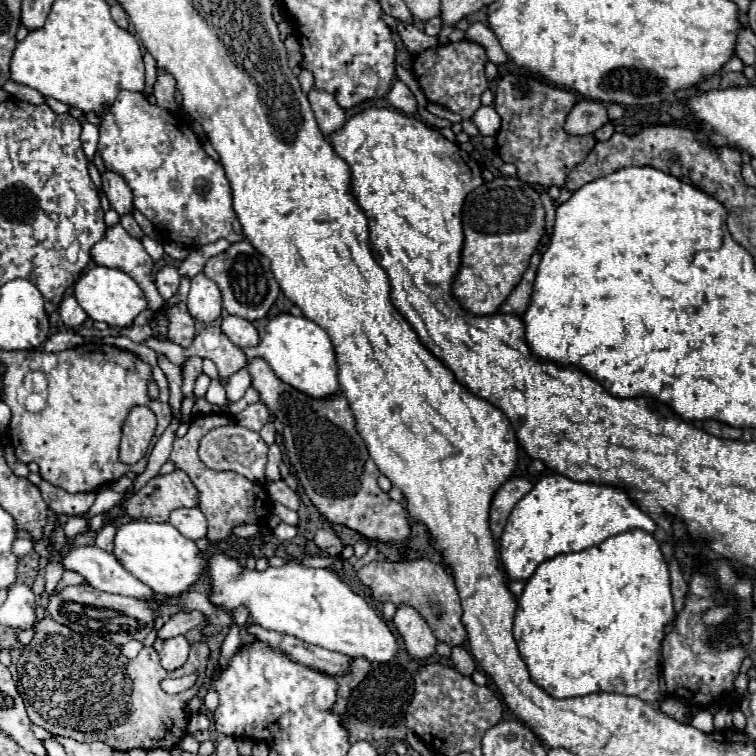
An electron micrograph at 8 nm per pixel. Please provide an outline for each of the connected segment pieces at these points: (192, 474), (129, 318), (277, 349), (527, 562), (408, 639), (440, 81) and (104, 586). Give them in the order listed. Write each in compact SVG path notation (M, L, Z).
M208 413L208 415L196 415L190 421L190 429L182 439L174 441L174 449L170 455L170 461L176 465L176 469L182 469L188 473L188 477L192 479L192 483L198 487L200 491L200 503L198 507L202 509L202 513L208 519L208 541L228 541L232 535L232 529L236 525L246 525L246 523L260 523L262 519L266 521L266 517L272 513L272 501L268 499L264 487L260 487L258 483L248 481L246 477L240 477L240 473L232 473L232 471L214 471L208 469L200 457L198 457L198 445L200 439L204 437L204 433L220 427L220 425L230 425L234 423L234 417L226 417L228 413Z
M102 265L90 267L76 283L74 283L74 297L86 315L94 321L104 321L110 327L128 327L132 325L134 317L146 309L146 297L138 283L120 269L110 269Z
M286 311L270 317L256 351L272 367L280 381L300 389L302 393L308 393L310 397L330 397L338 393L338 367L334 347L326 331L314 321L290 315Z
M546 475L512 509L500 537L498 553L508 579L528 581L542 561L562 553L584 551L630 529L654 533L656 523L634 501L630 501L624 489L578 483L564 475Z
M398 607L394 615L394 625L404 641L406 653L414 661L426 661L436 653L436 637L432 635L426 621L412 607Z
M462 39L458 43L446 43L424 49L422 53L414 55L412 69L428 101L448 107L450 111L462 115L464 119L472 119L476 109L482 105L480 103L482 91L488 89L488 79L484 75L486 63L488 63L486 49L476 41Z
M74 545L70 551L60 559L62 567L74 573L80 573L86 583L92 587L106 591L106 593L118 593L126 597L136 599L154 599L154 593L148 585L138 581L134 575L130 575L112 553L96 547L96 545Z

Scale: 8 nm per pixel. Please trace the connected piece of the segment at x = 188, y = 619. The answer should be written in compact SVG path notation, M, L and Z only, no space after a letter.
M198 611L192 613L176 613L172 615L160 629L158 629L158 637L162 641L178 637L178 635L186 635L192 627L198 627L204 621L204 617Z

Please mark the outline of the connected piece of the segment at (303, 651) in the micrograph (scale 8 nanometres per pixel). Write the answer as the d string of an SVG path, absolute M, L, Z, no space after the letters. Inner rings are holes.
M246 625L246 631L250 635L254 635L258 641L262 641L264 645L268 645L270 649L284 651L292 661L302 663L302 665L312 667L312 669L318 669L318 671L326 671L330 675L344 675L350 661L352 661L348 655L304 643L292 635L266 631L258 625Z

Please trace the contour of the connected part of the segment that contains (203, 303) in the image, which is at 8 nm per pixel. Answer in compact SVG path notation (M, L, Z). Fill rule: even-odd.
M204 273L192 277L192 285L188 293L188 311L194 319L204 323L212 323L222 315L220 289Z

